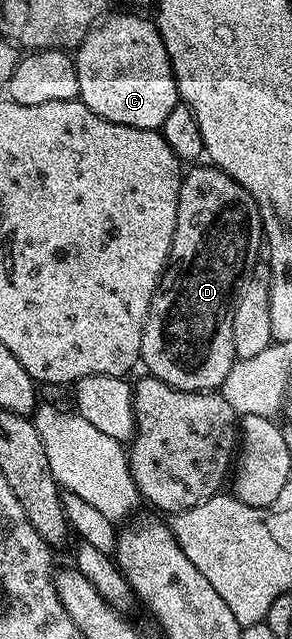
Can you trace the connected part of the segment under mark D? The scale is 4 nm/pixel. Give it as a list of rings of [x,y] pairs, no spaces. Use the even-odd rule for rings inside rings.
[[[202,165],[191,166],[182,181],[176,209],[176,233],[172,237],[166,267],[162,270],[162,280],[146,314],[140,363],[143,368],[147,367],[145,370],[149,374],[175,389],[218,391],[236,362],[232,341],[236,301],[240,301],[240,289],[244,289],[254,264],[259,262],[258,250],[264,247],[264,224],[258,202],[244,185],[218,167],[198,166]]]

